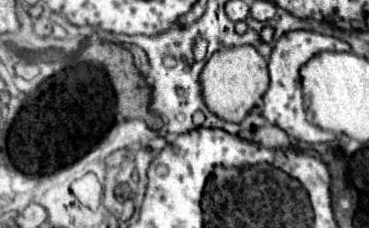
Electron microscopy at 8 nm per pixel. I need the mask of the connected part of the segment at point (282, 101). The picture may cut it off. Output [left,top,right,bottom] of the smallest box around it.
[263,30,351,144]

